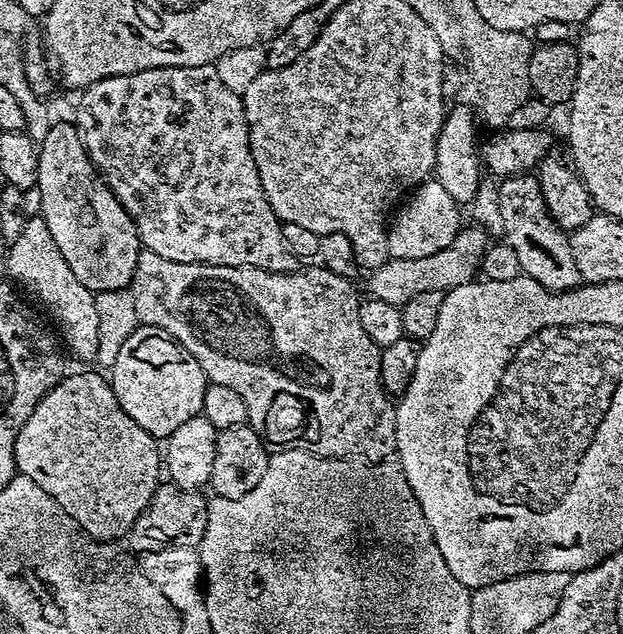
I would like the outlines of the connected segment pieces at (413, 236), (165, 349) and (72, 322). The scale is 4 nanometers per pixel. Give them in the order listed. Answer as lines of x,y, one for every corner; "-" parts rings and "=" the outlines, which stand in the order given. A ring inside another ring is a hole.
434,178
426,180
415,189
411,199
399,209
401,212
395,215
389,229
388,251
393,259
412,261
432,257
449,248
462,227
461,207
450,197
440,181
=
163,334
148,335
152,336
146,337
145,340
137,339
133,344
127,343
120,347
116,363
110,368
110,383
122,410
126,410
126,414
130,414
130,418
134,418
134,422
138,422
142,430
157,438
171,438
183,424
197,419
203,413
210,381
202,366
198,366
198,358
194,358
194,354
187,352
176,340
=
43,219
29,220
24,238
11,245
7,275
13,276
22,287
29,288
48,307
49,314
64,327
63,339
66,341
67,351
69,348
80,360
97,359
96,351
100,342
97,293
82,286
82,282
78,282
78,278
74,275
74,270
66,266
66,258
62,258
58,242
50,238
50,230

